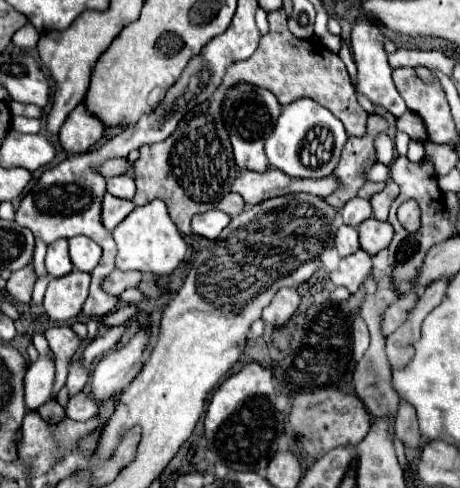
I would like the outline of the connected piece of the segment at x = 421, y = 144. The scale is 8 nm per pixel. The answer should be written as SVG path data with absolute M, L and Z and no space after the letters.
M411 141L409 143L407 158L411 162L421 161L424 158L425 141Z

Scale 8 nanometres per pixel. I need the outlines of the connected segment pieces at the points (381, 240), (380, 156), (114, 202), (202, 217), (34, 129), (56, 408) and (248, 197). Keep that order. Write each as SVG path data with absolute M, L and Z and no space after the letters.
M369 217L359 225L359 245L369 255L377 255L385 247L389 247L393 239L393 227L389 223L381 223L375 217Z
M379 133L375 137L375 155L377 155L377 163L389 165L393 161L393 141L387 137L387 133Z
M107 193L103 199L103 215L101 215L107 231L113 231L133 209L135 209L133 201L119 199L119 197L113 197Z
M207 211L207 213L199 213L191 219L191 229L195 235L199 237L205 237L205 239L217 239L219 233L229 225L231 217L223 211Z
M13 117L13 129L19 133L39 133L41 121L29 117Z
M49 401L43 407L39 407L39 415L47 421L47 423L59 423L65 417L63 407L57 401Z
M267 169L263 173L241 171L231 189L239 193L247 205L257 205L263 203L265 199L289 193L311 193L327 197L331 195L331 191L335 191L335 177L329 175L327 179L319 181L319 179L291 179L289 175L283 175L281 171L275 169Z

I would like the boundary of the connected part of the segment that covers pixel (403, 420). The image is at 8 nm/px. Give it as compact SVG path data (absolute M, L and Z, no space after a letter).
M405 399L399 401L399 411L395 417L395 437L401 439L407 447L419 445L419 423L417 423L415 407Z

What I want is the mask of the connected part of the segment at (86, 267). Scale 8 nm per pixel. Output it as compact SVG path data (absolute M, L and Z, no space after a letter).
M73 237L69 239L69 257L75 269L91 273L93 267L101 259L101 247L87 237Z

